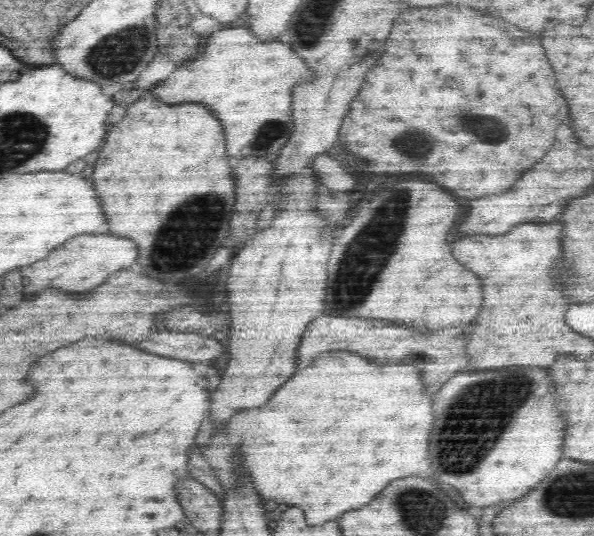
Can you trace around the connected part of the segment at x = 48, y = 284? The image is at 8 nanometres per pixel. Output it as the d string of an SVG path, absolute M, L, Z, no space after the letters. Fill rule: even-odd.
M78 234L70 240L66 240L62 246L58 246L54 252L50 252L48 258L22 268L24 298L20 298L20 300L32 300L30 298L32 294L36 294L38 290L46 290L46 288L60 289L66 293L80 293L90 290L90 288L104 282L110 272L130 266L132 262L134 262L134 244L130 240L118 238L118 236L108 236L108 234Z

